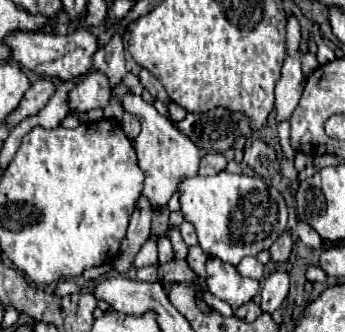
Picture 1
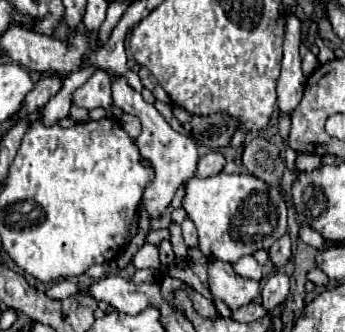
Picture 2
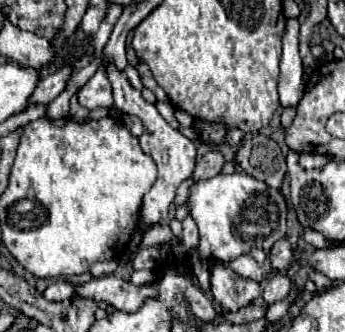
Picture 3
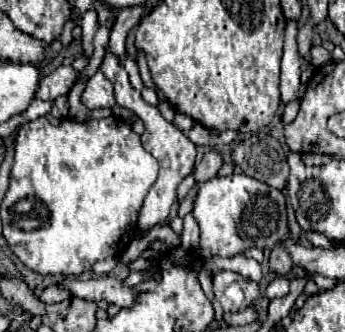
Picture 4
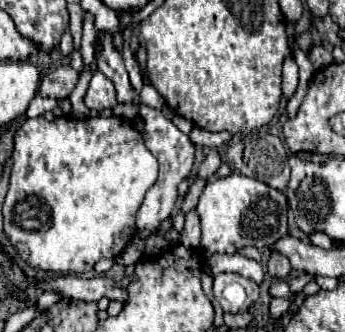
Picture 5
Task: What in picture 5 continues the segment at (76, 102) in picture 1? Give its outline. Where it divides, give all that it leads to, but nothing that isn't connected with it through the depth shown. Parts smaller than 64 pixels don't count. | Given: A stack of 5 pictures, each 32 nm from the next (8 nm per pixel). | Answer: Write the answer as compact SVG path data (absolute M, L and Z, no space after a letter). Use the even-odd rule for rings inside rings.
M94 72L88 92L84 96L84 104L92 110L106 110L106 108L114 108L118 104L114 84L102 72Z

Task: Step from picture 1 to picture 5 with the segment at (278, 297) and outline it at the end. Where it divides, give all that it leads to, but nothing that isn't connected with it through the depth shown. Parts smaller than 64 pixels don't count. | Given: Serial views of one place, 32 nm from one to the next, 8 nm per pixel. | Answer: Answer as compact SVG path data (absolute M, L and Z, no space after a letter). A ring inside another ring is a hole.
M278 278L278 280L274 280L274 282L272 282L272 286L270 286L270 296L272 296L272 298L276 298L276 296L286 298L286 296L290 296L290 294L292 294L292 292L290 292L290 288L288 288L288 282L286 282L286 280Z

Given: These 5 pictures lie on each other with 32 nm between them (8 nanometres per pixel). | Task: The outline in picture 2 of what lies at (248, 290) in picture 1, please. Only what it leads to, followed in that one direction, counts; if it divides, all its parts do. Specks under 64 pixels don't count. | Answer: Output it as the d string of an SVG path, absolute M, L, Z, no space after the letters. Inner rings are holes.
M212 260L208 264L208 288L214 298L226 302L232 310L238 310L260 294L260 284L256 280L238 276L232 264L222 260Z

